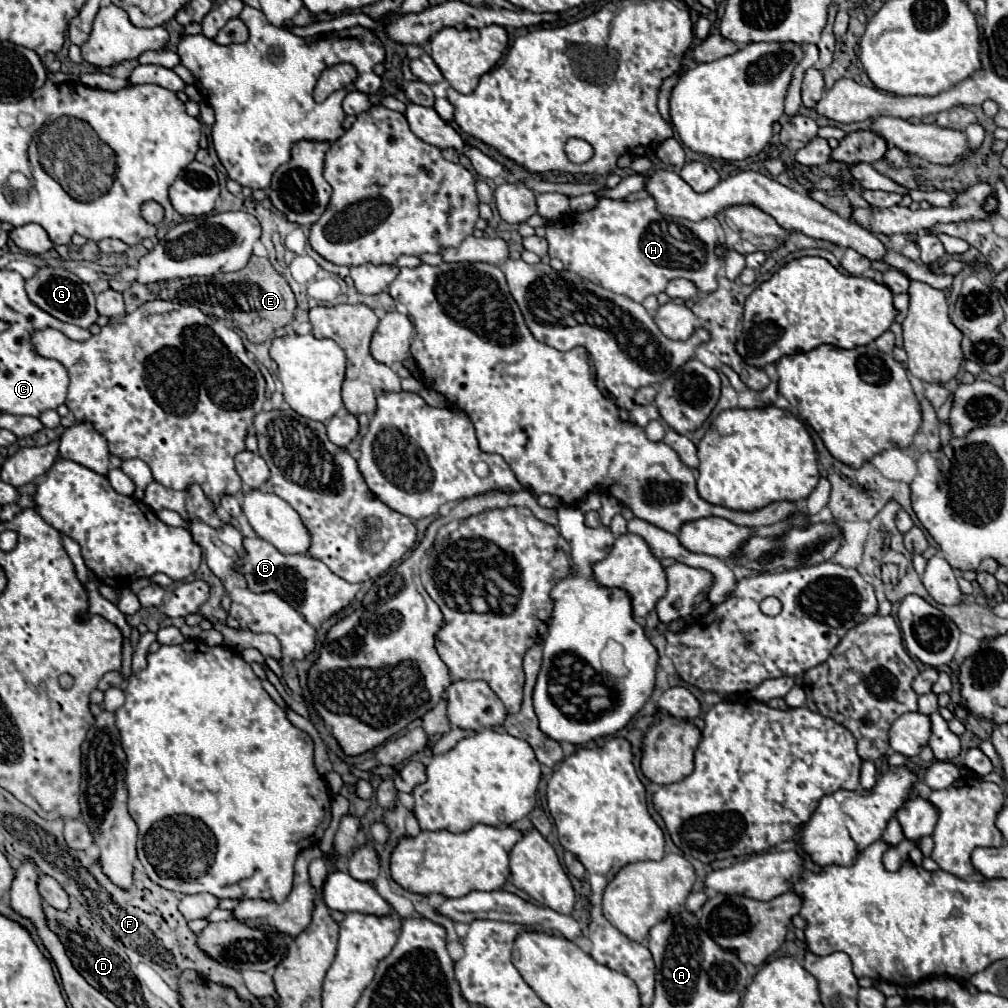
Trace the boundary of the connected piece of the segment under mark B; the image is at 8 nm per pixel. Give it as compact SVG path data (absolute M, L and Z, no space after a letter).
M244 537L242 547L244 555L238 559L234 569L244 575L248 589L252 593L272 591L280 595L314 627L318 627L322 621L350 605L360 589L360 585L348 583L342 577L334 575L322 561L312 559L308 555L286 555L260 537Z

